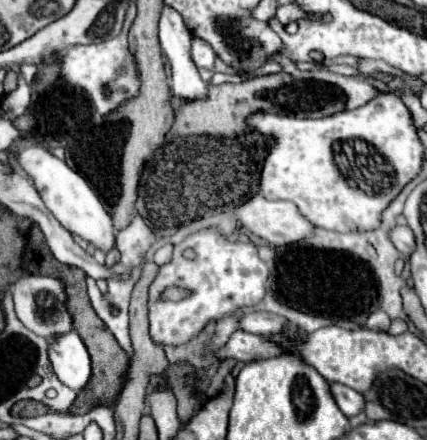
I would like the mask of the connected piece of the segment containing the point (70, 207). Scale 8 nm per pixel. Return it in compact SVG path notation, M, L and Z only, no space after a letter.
M37 145L37 149L21 149L17 153L17 163L23 173L33 181L47 209L57 217L57 221L71 233L87 239L97 249L109 251L115 247L115 229L111 225L109 213L105 213L97 193L89 187L85 175L79 175L77 169L72 169L65 163L64 148L47 149Z

